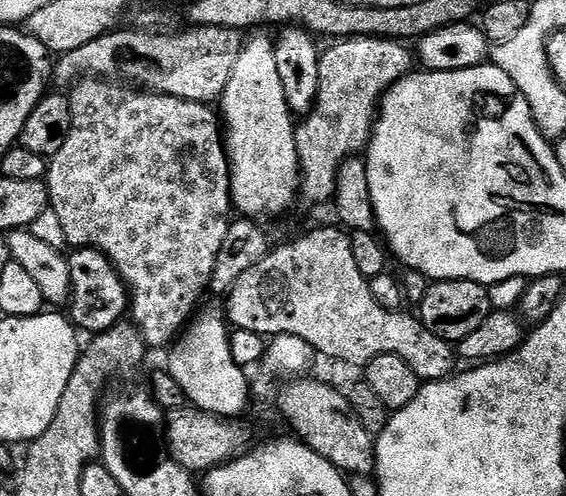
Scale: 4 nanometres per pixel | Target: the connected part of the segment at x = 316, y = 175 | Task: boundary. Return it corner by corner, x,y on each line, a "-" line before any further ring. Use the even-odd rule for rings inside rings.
355,37
342,39
329,45
321,51
319,61
319,97
313,107
313,112
304,116
296,124
297,152
301,162
302,200
309,203
327,204
336,193
336,177
340,167
349,159
360,156
369,146
373,137
373,129
379,114
381,101
386,91
394,87
405,75
410,74
415,67
415,55
409,51
404,42
395,39
376,39
375,37

